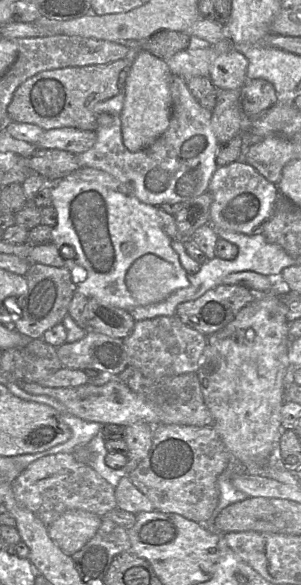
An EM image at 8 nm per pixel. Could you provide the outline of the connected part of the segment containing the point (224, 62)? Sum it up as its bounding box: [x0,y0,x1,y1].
[209,50,248,90]

